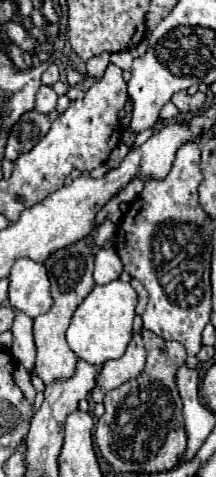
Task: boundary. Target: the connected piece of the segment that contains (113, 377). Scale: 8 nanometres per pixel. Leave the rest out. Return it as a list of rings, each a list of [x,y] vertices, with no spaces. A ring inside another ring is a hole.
[[[135,333],[131,343],[127,345],[127,351],[123,357],[113,359],[113,361],[105,361],[101,365],[101,371],[97,375],[97,383],[90,393],[93,402],[102,403],[109,391],[113,391],[117,385],[123,385],[125,381],[137,377],[137,373],[141,373],[143,367],[145,367],[143,339],[139,333]]]

